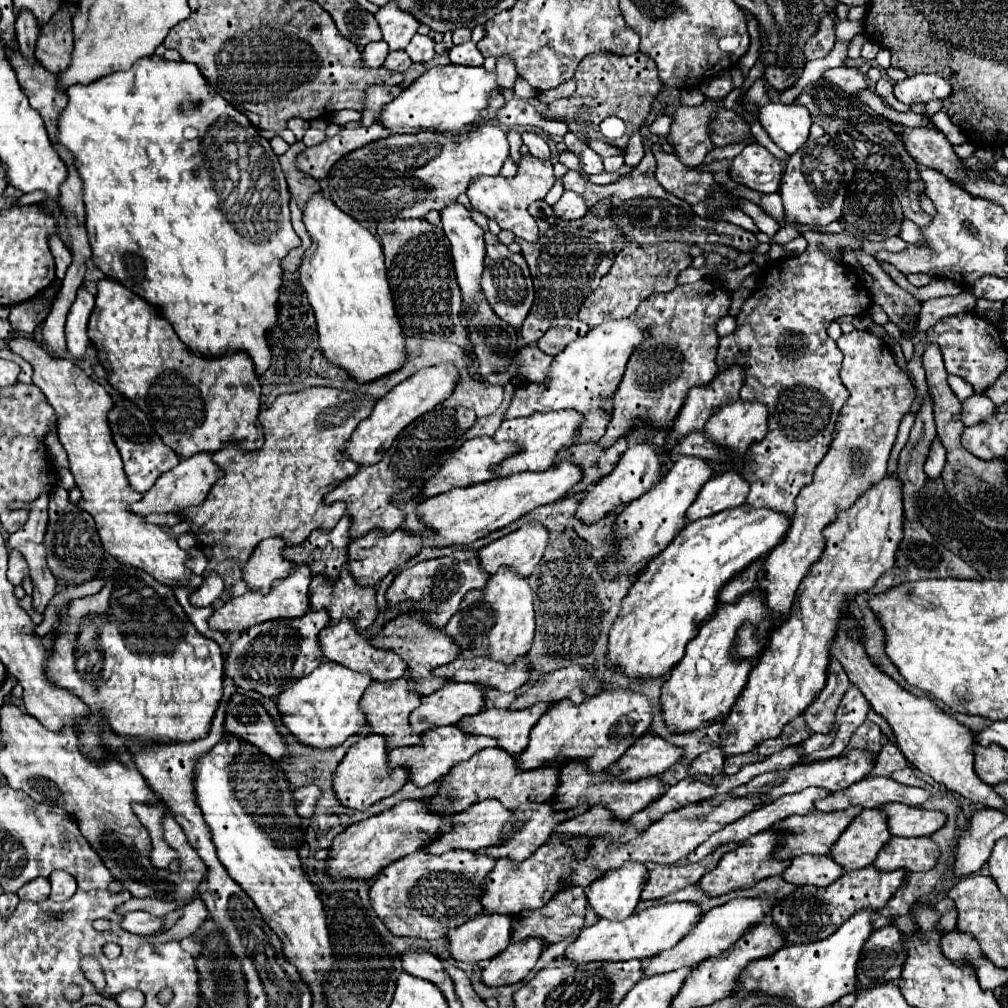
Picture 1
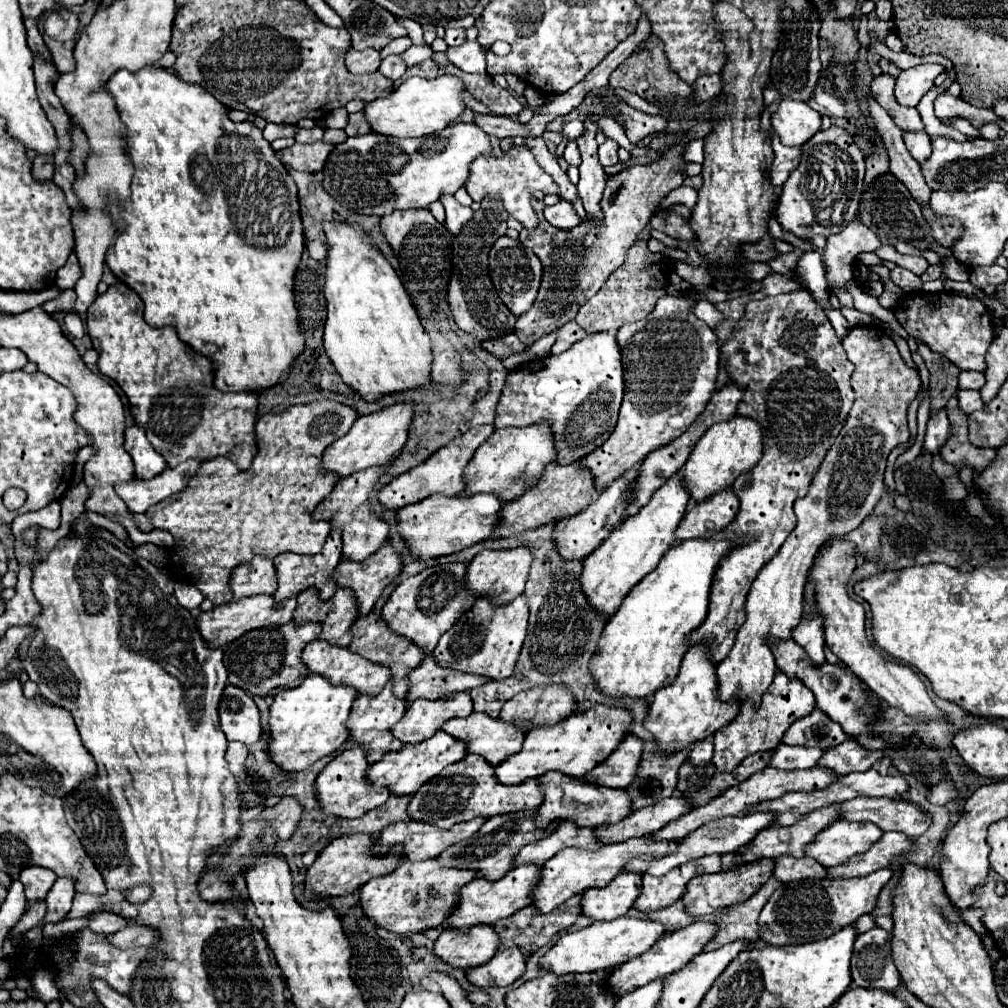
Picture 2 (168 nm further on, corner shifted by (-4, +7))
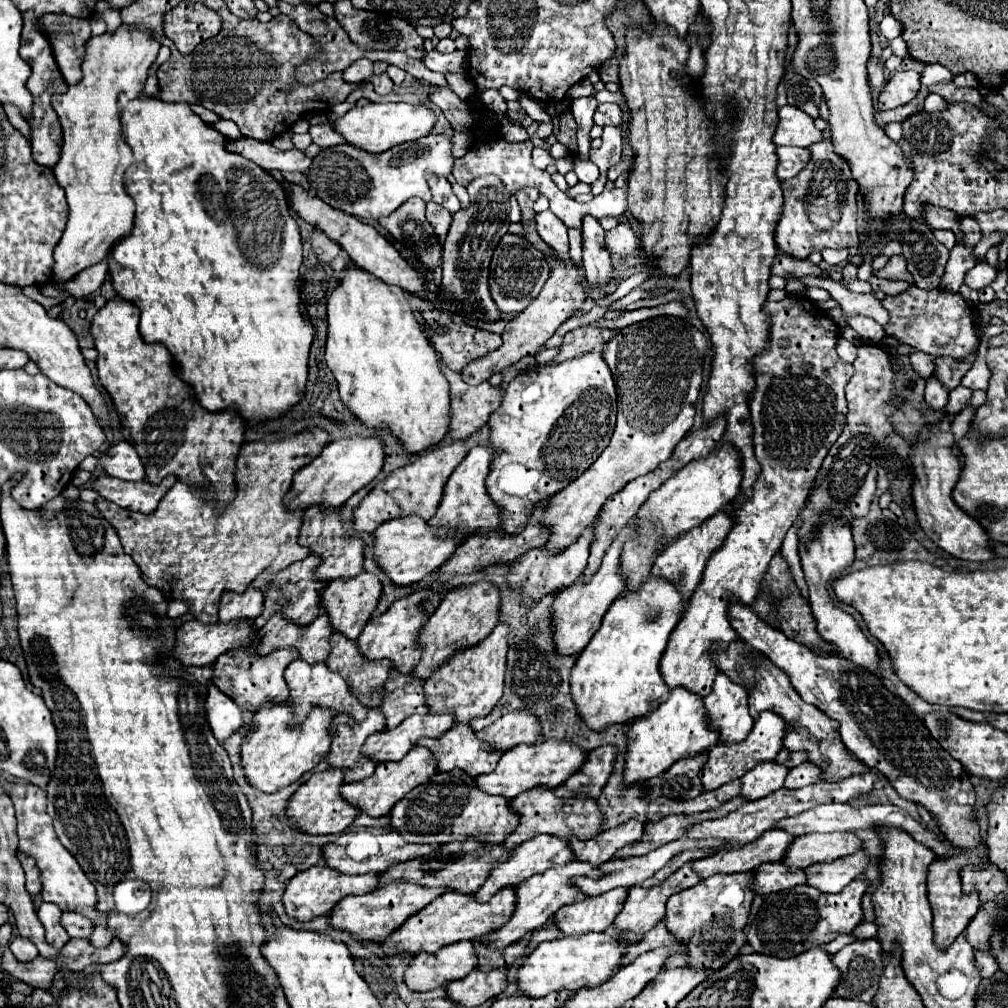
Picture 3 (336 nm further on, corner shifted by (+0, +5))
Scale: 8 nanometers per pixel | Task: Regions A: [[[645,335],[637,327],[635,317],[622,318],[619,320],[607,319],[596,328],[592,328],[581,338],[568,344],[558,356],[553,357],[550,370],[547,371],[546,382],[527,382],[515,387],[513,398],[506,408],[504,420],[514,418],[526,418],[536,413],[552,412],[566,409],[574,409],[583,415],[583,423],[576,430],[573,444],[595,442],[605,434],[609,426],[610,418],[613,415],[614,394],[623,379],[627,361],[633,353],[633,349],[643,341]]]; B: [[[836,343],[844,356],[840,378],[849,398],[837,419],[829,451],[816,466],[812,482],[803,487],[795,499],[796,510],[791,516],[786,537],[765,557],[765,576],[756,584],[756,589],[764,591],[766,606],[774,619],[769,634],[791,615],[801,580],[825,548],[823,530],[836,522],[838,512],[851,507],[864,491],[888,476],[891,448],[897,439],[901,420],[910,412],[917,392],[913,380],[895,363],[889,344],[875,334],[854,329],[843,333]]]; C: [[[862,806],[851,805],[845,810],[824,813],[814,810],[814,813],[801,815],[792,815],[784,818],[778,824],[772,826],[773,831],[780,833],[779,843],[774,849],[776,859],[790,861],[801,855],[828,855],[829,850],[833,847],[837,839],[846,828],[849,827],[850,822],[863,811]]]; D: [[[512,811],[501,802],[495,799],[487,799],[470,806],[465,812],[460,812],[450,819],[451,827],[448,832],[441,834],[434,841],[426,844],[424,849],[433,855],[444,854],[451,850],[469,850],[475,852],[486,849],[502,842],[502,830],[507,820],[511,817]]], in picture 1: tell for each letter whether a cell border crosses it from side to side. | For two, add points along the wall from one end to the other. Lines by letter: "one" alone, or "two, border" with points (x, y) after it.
A: one
B: one
C: one
D: one

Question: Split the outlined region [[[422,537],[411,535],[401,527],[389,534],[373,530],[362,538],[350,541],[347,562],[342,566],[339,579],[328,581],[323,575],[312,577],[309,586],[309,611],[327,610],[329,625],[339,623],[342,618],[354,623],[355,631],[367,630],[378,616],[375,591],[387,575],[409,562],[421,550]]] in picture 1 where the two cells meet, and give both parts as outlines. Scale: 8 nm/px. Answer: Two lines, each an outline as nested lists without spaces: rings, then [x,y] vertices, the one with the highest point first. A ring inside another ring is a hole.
[[[401,527],[389,534],[380,530],[373,530],[369,534],[362,536],[362,538],[350,541],[346,562],[349,572],[360,586],[377,589],[380,583],[385,582],[391,570],[403,566],[417,556],[417,553],[421,550],[421,542],[422,537],[411,535]]]
[[[347,563],[342,566],[339,579],[328,581],[323,575],[312,577],[309,586],[309,611],[327,610],[329,625],[339,623],[342,618],[350,619],[354,623],[355,631],[367,630],[378,616],[376,605],[376,588],[366,588],[357,584],[349,572]]]

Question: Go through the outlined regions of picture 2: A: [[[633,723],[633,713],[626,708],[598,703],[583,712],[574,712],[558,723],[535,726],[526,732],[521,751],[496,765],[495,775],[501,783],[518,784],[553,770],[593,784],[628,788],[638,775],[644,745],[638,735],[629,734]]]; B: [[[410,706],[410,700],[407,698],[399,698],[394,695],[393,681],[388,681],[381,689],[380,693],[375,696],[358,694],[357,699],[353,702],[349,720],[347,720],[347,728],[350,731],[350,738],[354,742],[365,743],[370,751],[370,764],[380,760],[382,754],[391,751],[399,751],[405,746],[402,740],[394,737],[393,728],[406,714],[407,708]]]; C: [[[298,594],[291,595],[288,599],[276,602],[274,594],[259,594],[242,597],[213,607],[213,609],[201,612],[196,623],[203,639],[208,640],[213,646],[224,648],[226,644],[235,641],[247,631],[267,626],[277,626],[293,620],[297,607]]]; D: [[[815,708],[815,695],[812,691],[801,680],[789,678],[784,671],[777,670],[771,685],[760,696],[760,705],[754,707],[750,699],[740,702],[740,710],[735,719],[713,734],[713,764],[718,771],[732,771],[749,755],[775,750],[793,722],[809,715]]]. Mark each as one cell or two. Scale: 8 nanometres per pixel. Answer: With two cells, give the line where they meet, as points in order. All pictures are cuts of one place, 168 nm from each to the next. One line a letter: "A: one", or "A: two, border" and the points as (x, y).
A: two, border (628, 733), (612, 752), (583, 777)
B: one
C: one
D: one

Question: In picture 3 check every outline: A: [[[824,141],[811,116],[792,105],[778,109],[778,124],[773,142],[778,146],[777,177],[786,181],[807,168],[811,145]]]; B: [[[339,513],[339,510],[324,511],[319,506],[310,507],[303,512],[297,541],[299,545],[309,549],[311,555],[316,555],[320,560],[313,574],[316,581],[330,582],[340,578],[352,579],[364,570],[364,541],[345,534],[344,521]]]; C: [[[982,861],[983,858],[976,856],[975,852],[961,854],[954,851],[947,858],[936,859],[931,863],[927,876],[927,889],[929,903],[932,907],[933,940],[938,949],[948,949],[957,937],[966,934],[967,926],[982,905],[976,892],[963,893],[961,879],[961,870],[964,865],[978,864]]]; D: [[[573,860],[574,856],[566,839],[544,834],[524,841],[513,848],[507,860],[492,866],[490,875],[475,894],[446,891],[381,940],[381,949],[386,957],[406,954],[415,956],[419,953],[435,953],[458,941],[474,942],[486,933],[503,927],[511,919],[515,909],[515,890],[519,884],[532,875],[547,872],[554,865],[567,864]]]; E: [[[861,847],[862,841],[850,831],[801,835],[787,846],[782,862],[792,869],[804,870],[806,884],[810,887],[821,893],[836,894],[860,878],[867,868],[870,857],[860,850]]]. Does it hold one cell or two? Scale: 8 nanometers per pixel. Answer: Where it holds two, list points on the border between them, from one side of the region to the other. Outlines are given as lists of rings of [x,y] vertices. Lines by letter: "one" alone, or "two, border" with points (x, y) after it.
A: two, border (778, 146), (791, 145), (809, 148)
B: one
C: one
D: two, border (515, 888), (502, 888), (485, 902), (479, 902), (473, 896), (474, 894)
E: two, border (859, 850), (829, 862), (814, 862), (804, 870)

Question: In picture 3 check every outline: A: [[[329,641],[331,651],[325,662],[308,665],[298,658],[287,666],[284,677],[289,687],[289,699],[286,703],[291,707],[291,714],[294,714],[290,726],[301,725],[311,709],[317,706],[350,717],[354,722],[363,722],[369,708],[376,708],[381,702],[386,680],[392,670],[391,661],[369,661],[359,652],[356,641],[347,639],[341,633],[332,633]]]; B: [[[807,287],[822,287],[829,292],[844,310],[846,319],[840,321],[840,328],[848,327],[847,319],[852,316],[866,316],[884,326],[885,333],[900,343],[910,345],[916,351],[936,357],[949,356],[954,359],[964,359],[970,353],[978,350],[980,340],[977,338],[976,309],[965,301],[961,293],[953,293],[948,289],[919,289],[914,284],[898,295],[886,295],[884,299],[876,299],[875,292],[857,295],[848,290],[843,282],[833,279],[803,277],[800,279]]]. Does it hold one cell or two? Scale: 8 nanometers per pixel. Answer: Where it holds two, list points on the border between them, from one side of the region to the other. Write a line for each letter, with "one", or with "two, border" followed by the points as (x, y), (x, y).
A: two, border (324, 662), (348, 684), (350, 692), (368, 708)
B: two, border (880, 300), (879, 303), (887, 311), (887, 321), (884, 326)

